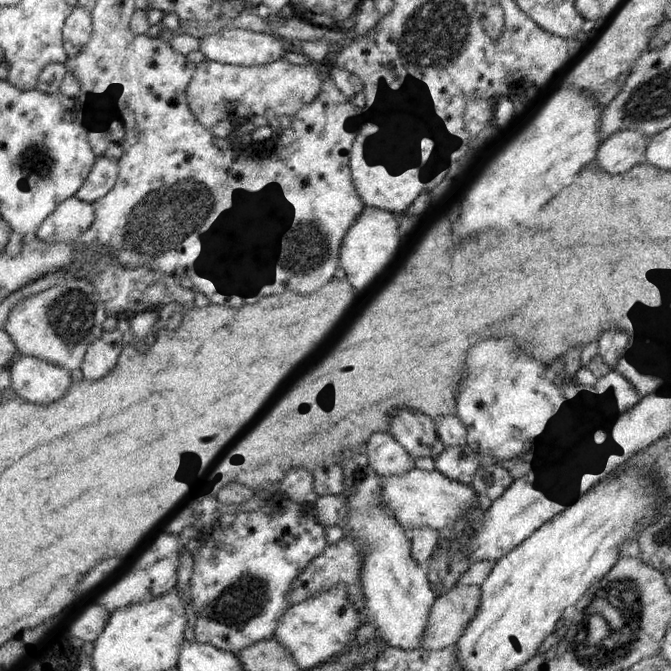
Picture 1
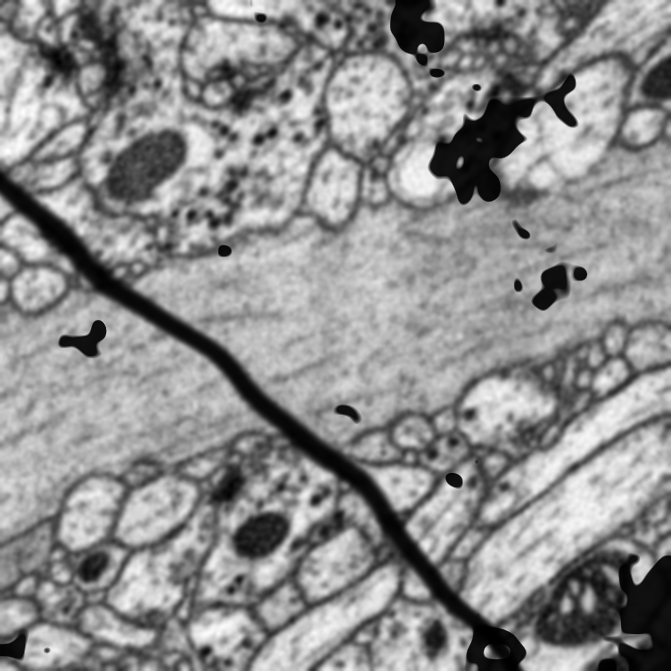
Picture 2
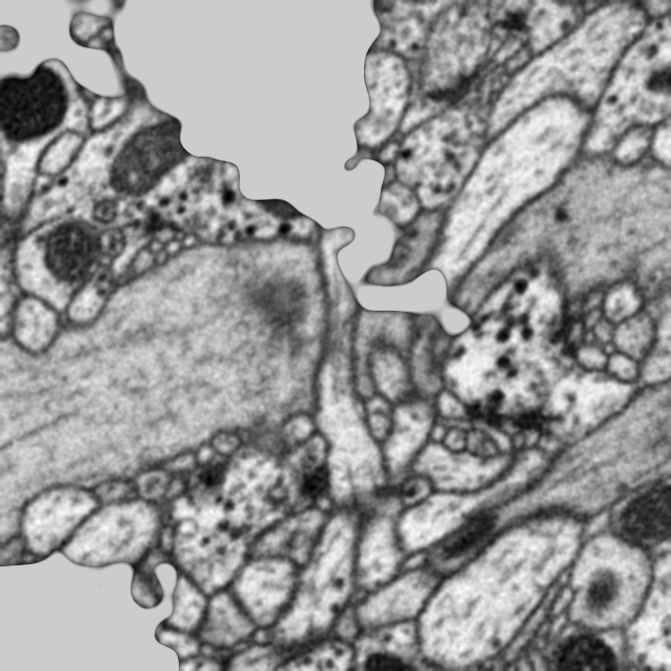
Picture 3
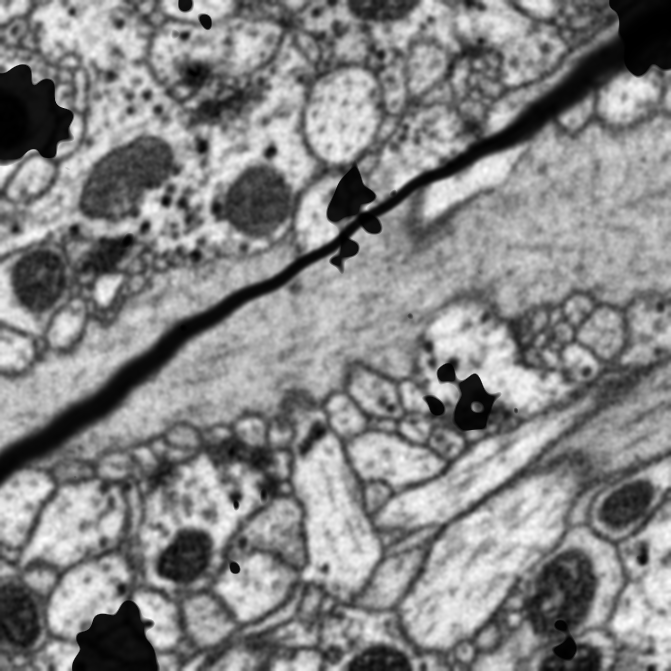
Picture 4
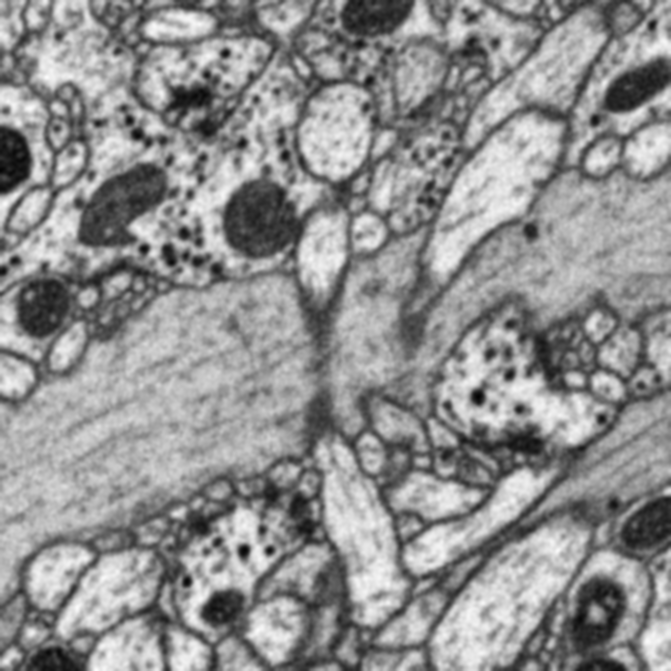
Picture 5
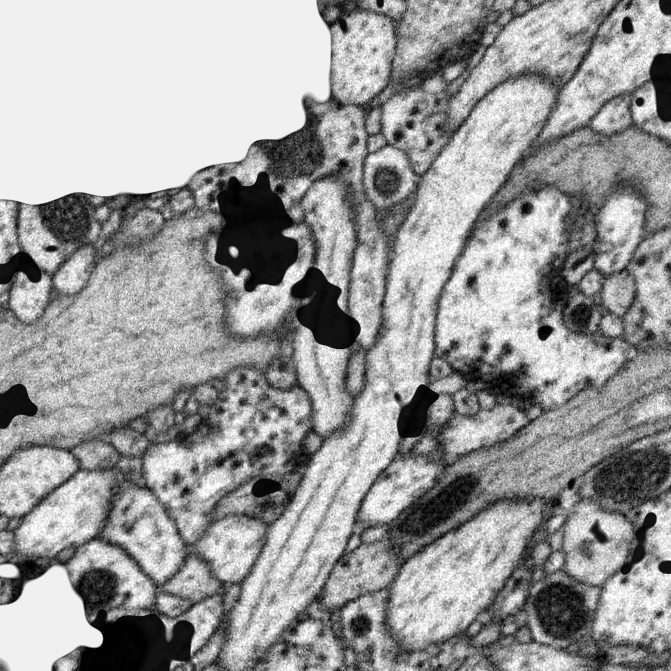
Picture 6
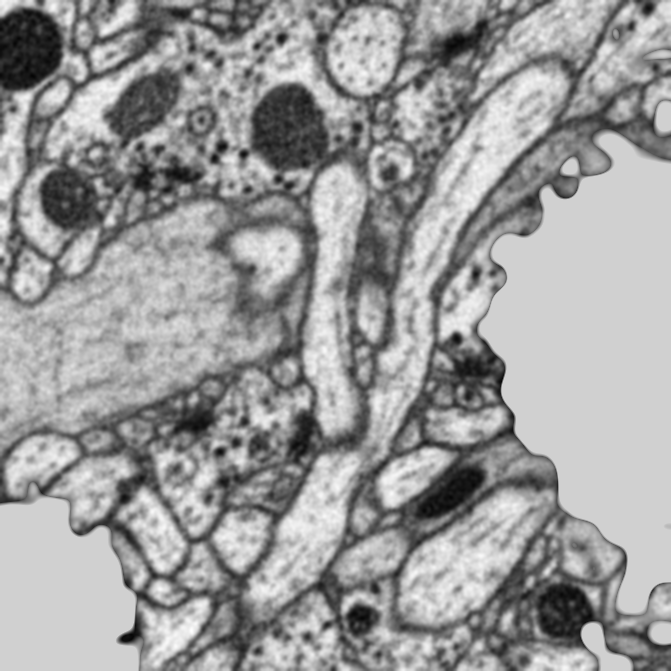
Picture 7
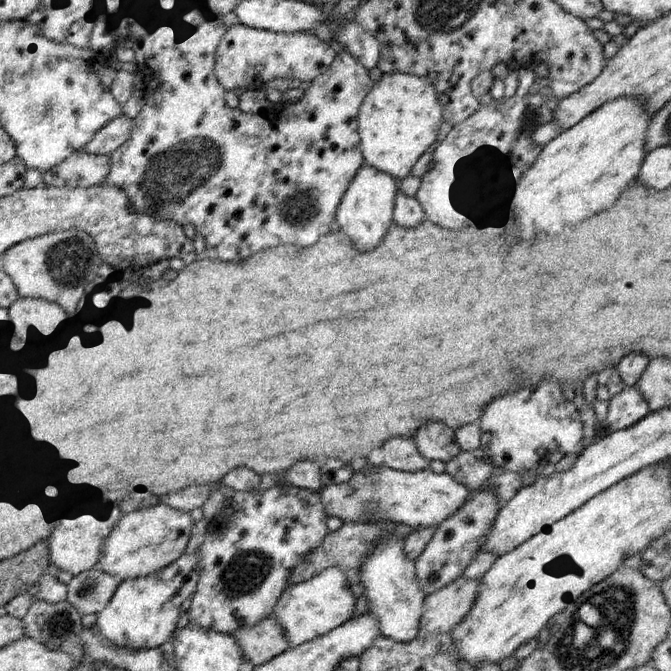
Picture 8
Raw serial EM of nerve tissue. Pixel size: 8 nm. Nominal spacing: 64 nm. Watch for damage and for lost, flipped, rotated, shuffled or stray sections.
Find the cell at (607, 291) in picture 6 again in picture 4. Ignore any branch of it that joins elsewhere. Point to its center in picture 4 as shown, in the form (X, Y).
(605, 332)

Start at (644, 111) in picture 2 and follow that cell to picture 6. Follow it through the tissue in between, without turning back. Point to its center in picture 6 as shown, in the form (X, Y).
(615, 117)

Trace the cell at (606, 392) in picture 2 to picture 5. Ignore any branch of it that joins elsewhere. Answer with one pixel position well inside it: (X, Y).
(609, 388)

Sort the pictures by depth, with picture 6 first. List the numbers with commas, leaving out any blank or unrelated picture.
6, 7, 3, 5, 4, 1, 8, 2

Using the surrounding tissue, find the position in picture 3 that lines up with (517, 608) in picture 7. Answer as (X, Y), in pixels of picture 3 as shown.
(532, 653)

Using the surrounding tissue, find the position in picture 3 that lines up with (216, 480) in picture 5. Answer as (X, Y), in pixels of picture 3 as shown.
(226, 437)

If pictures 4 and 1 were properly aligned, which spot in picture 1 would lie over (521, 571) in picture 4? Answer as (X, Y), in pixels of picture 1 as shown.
(568, 604)

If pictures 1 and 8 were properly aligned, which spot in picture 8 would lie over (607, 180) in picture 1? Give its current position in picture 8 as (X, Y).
(645, 200)

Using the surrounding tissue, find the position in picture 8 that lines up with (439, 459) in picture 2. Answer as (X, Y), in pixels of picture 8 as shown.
(463, 475)

